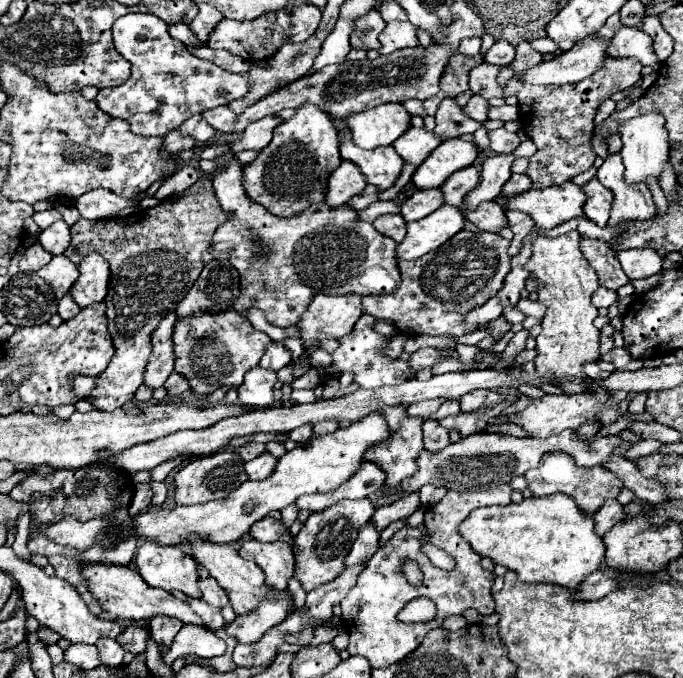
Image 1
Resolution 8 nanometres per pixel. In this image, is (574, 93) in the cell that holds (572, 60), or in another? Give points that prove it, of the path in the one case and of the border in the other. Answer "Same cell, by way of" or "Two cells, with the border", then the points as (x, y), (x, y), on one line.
Two cells, with the border (543, 60), (536, 64), (536, 67), (525, 71), (519, 79), (533, 85), (573, 84), (599, 71), (607, 57)

